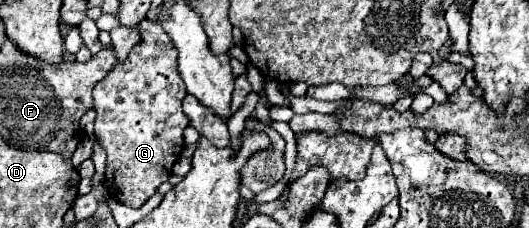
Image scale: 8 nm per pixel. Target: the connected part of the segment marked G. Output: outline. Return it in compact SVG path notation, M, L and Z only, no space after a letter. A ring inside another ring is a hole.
M143 20L139 24L141 42L129 52L129 56L115 66L113 74L109 72L93 90L94 107L97 112L95 134L99 136L101 148L107 152L107 168L105 168L105 186L111 192L111 198L131 206L141 208L147 198L151 198L159 184L167 182L171 176L171 168L183 152L183 130L189 126L188 118L183 113L181 100L187 90L179 72L177 72L178 52L173 48L171 38L159 28L159 24L151 20Z

